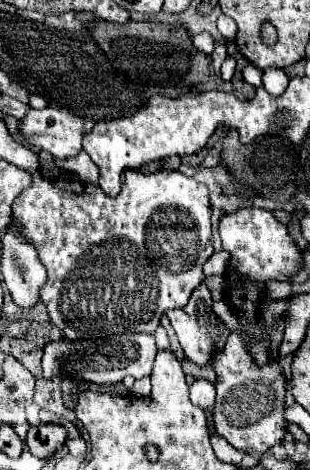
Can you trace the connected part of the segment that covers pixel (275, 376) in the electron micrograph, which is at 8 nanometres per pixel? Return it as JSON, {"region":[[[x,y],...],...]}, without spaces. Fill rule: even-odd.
{"region":[[[278,319],[278,325],[268,331],[272,351],[270,361],[264,367],[258,367],[246,351],[246,341],[250,337],[242,337],[238,331],[230,333],[222,351],[214,355],[214,371],[216,371],[216,405],[214,405],[214,427],[216,433],[222,435],[234,449],[246,453],[266,453],[276,443],[282,443],[286,435],[284,421],[284,387],[286,379],[282,375],[282,367],[276,363],[278,345],[284,333],[284,319]]]}

